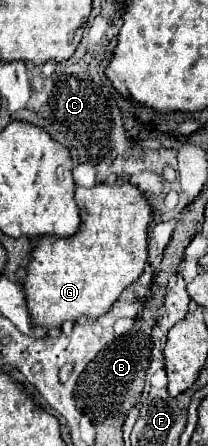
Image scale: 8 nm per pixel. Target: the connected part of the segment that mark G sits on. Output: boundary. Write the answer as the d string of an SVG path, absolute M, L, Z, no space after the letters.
M129 182L111 184L111 186L95 184L93 188L79 186L75 190L75 200L81 210L79 232L69 238L43 236L39 244L33 248L33 258L27 264L27 276L21 280L31 318L35 326L43 330L59 328L67 320L77 322L81 314L85 314L91 320L103 316L115 304L121 292L141 276L143 266L147 262L147 254L149 254L147 232L149 232L149 224L153 222L153 210L149 200L137 186Z

